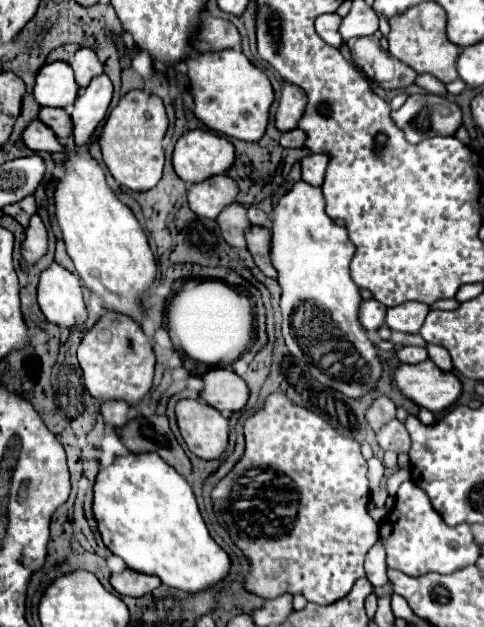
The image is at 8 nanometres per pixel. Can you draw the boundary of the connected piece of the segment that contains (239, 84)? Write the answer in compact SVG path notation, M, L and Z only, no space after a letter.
M241 50L197 54L187 58L187 66L195 116L207 124L207 128L245 142L263 138L263 132L269 124L269 110L275 100L275 92L269 78L257 66L253 66Z

